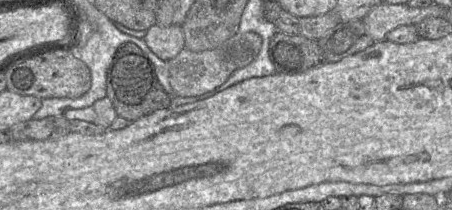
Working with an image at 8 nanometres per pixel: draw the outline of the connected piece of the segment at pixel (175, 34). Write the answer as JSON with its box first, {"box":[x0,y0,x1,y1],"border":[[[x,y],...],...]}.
{"box":[144,24,185,61],"border":[[[155,24],[147,30],[144,41],[164,61],[173,59],[185,48],[183,28],[180,25]]]}

